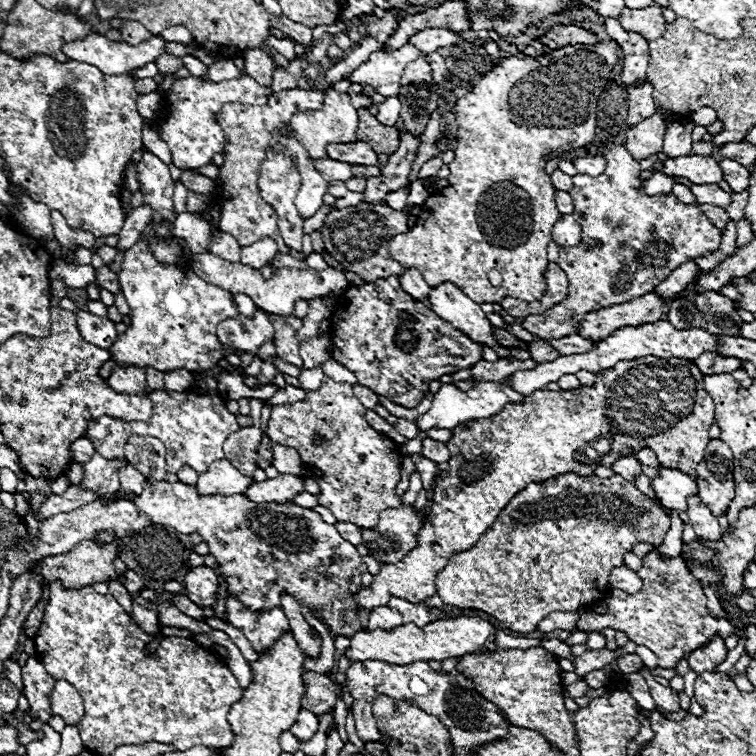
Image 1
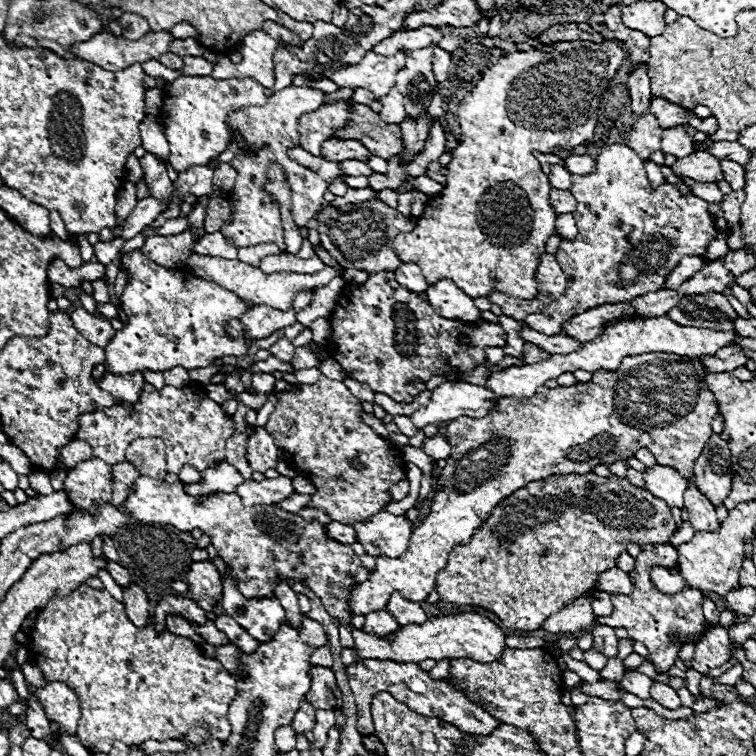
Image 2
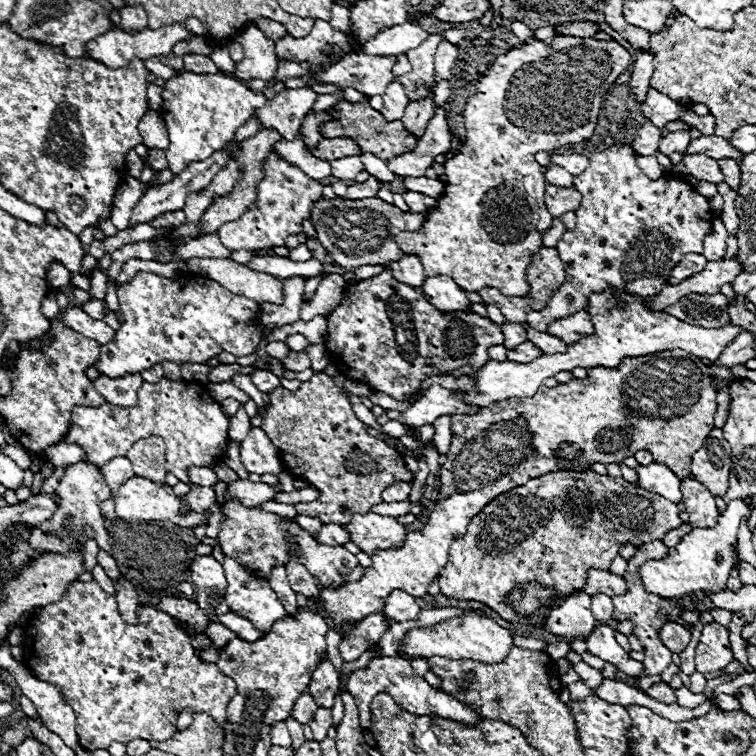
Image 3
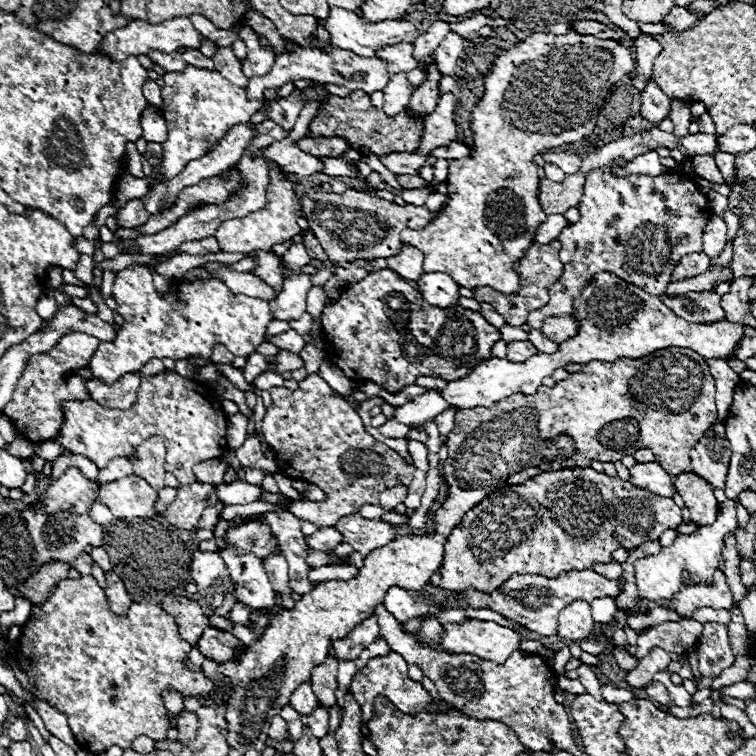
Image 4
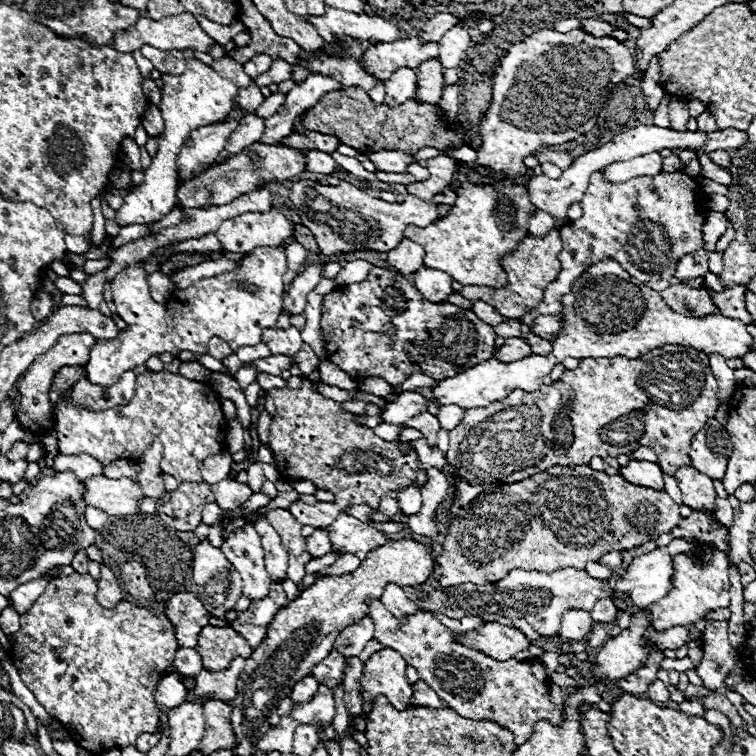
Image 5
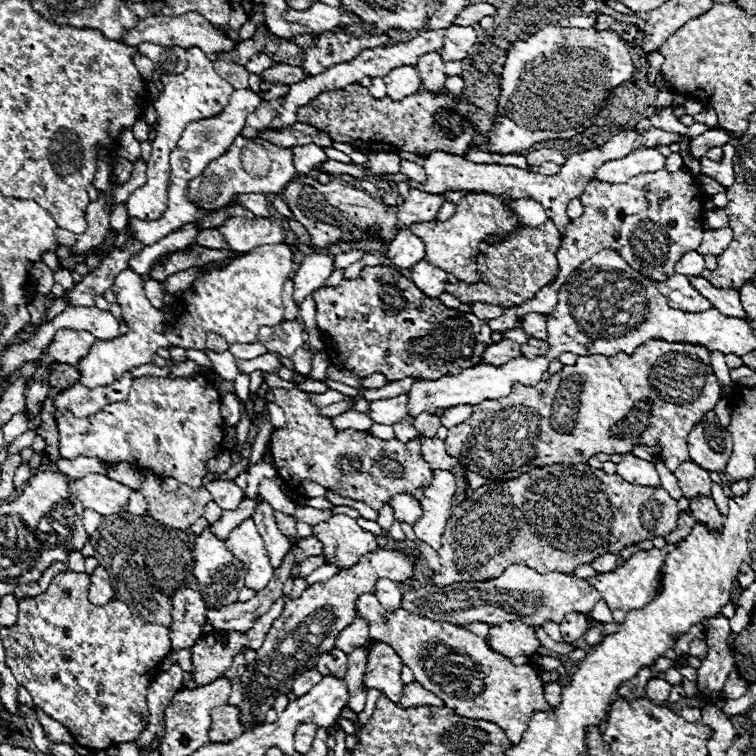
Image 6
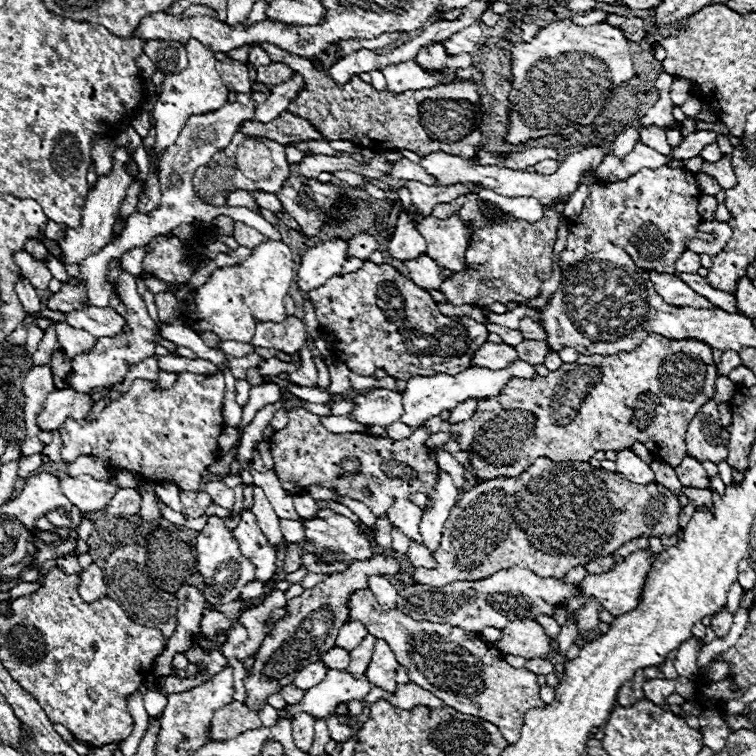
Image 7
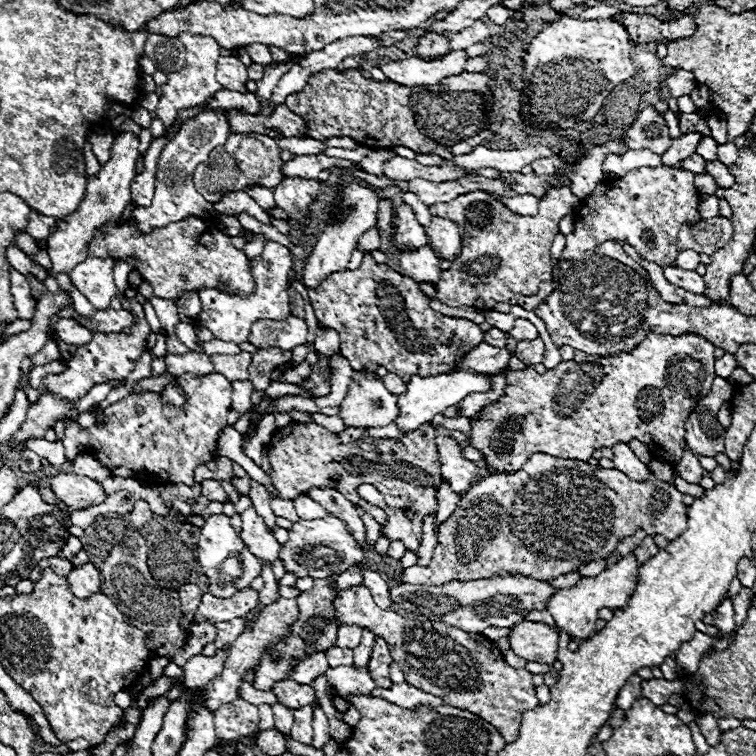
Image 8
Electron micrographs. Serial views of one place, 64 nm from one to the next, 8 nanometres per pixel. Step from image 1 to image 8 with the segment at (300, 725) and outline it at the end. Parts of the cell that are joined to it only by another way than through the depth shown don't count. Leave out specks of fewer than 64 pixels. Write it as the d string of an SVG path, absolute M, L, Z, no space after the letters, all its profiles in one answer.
M314 652L314 654L306 654L294 668L292 680L298 684L310 684L320 672L328 670L328 662L326 662L326 654L324 652Z

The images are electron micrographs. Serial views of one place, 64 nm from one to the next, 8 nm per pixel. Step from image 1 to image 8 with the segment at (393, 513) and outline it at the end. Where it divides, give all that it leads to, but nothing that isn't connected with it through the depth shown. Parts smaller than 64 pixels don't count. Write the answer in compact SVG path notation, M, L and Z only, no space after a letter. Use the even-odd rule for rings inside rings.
M326 516L326 518L294 522L288 542L278 550L278 558L282 560L286 572L296 574L298 578L306 578L306 576L326 578L358 564L362 560L362 546L354 542L352 534L346 530L342 520L334 516ZM292 560L298 562L298 566L292 566Z

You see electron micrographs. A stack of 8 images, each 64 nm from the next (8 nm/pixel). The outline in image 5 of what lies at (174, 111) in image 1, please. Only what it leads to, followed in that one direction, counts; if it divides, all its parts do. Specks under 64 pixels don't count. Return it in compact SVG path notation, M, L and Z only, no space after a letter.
M188 58L186 60L186 72L182 76L162 76L162 102L158 104L158 110L164 120L164 134L158 138L158 150L152 158L152 164L146 168L146 178L140 188L130 192L124 200L124 204L116 210L116 220L120 226L128 224L148 224L162 220L164 214L168 214L174 206L174 190L176 190L176 154L180 152L180 146L188 132L192 128L220 122L228 116L228 112L234 106L234 96L238 88L218 76L212 66Z

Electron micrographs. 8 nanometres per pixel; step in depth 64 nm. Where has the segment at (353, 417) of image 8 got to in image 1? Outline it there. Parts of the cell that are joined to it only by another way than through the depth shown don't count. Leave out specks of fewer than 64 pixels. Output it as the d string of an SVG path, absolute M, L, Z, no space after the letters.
M478 382L474 388L462 392L458 386L454 384L442 384L442 388L434 394L434 402L432 408L426 414L420 414L416 418L416 426L420 430L428 430L428 428L454 428L456 424L464 422L464 420L472 420L472 418L488 418L494 416L502 410L502 406L506 402L520 402L522 396L518 392L514 392L510 386L504 384L496 384L496 382Z

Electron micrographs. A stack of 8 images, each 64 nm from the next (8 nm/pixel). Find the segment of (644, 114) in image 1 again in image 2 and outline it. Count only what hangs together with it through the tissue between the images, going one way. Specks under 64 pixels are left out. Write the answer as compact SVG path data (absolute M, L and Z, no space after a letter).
M638 64L638 68L628 78L628 92L632 100L632 108L636 114L644 116L648 114L650 106L650 76L648 76L648 64Z

